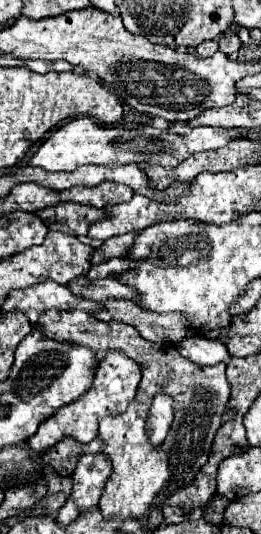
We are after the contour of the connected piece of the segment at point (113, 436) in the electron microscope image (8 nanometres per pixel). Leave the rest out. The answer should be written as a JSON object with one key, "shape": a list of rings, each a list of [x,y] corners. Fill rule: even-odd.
{"shape":[[[48,310],[42,314],[38,324],[34,324],[34,328],[38,328],[44,338],[90,348],[98,364],[108,352],[120,350],[142,368],[142,382],[138,386],[136,398],[128,404],[128,410],[100,422],[100,438],[104,440],[102,454],[106,454],[112,462],[112,476],[106,480],[98,504],[104,516],[142,518],[148,512],[154,496],[170,482],[170,478],[190,478],[190,482],[194,480],[194,470],[200,470],[210,456],[214,434],[222,424],[222,416],[230,398],[224,362],[214,366],[198,366],[180,356],[174,344],[148,344],[148,340],[140,338],[132,326],[124,322],[102,322],[84,310]],[[160,392],[172,396],[174,400],[174,422],[166,440],[154,448],[150,444],[146,420],[152,398]]]}

